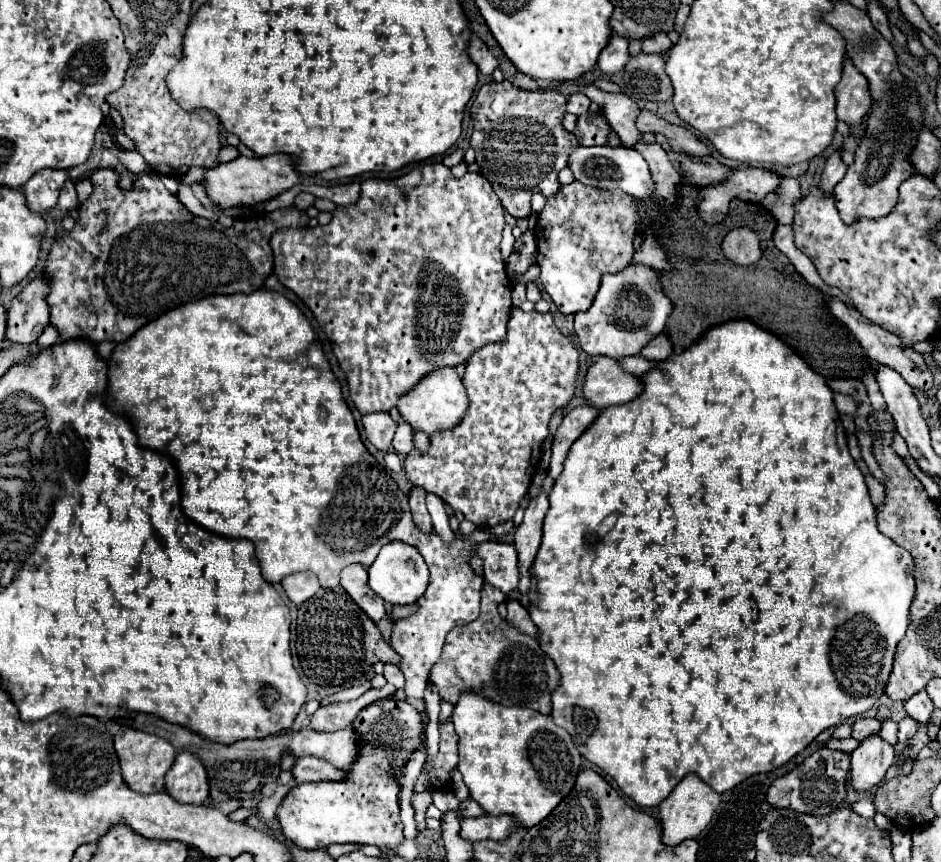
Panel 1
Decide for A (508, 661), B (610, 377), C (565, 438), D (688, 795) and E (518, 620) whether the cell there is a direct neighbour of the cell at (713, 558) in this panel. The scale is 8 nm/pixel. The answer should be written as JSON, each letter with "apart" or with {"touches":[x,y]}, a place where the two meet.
{"A":{"touches":[555,669]},"B":{"touches":[632,399]},"C":{"touches":[573,443]},"D":{"touches":[699,779]},"E":{"touches":[533,622]}}

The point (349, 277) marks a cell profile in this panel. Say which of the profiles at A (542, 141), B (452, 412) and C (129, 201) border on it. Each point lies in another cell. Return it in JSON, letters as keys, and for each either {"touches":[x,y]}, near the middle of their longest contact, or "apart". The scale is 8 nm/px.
{"A":{"touches":[493,190]},"B":{"touches":[420,379]},"C":{"touches":[270,239]}}

